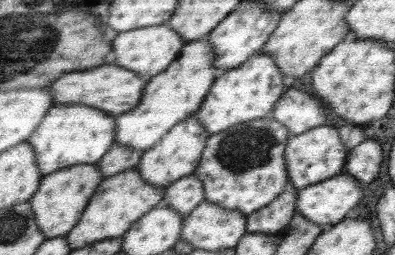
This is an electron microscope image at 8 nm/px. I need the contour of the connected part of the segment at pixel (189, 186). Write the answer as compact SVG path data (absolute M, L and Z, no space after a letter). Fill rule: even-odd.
M186 175L165 187L161 205L172 209L183 219L204 201L204 187L196 175Z

